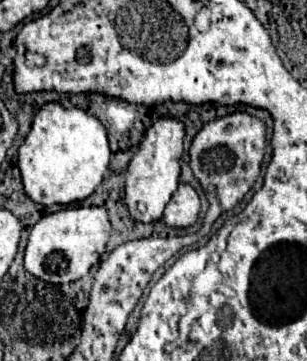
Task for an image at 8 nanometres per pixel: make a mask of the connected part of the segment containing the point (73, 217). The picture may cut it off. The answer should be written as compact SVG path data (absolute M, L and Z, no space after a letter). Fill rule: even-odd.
M71 207L41 217L29 233L25 249L25 269L49 283L71 283L99 265L111 235L111 221L103 207Z

